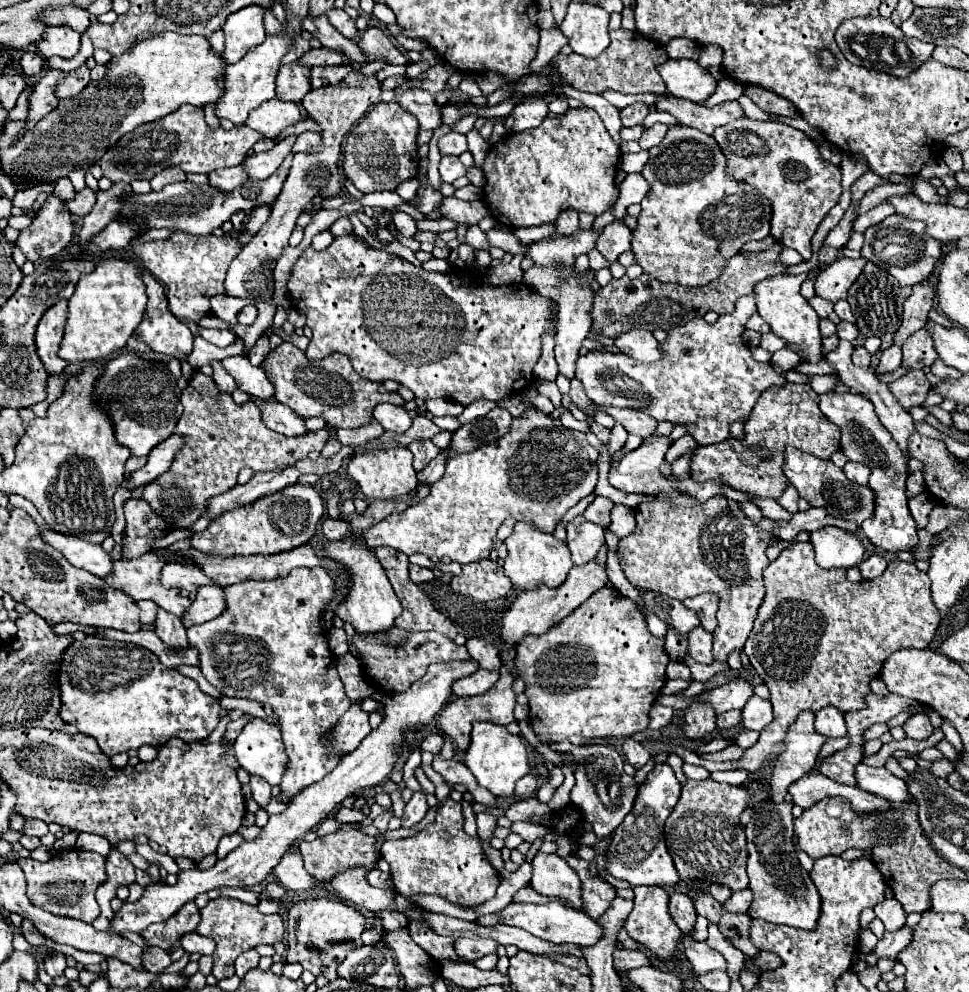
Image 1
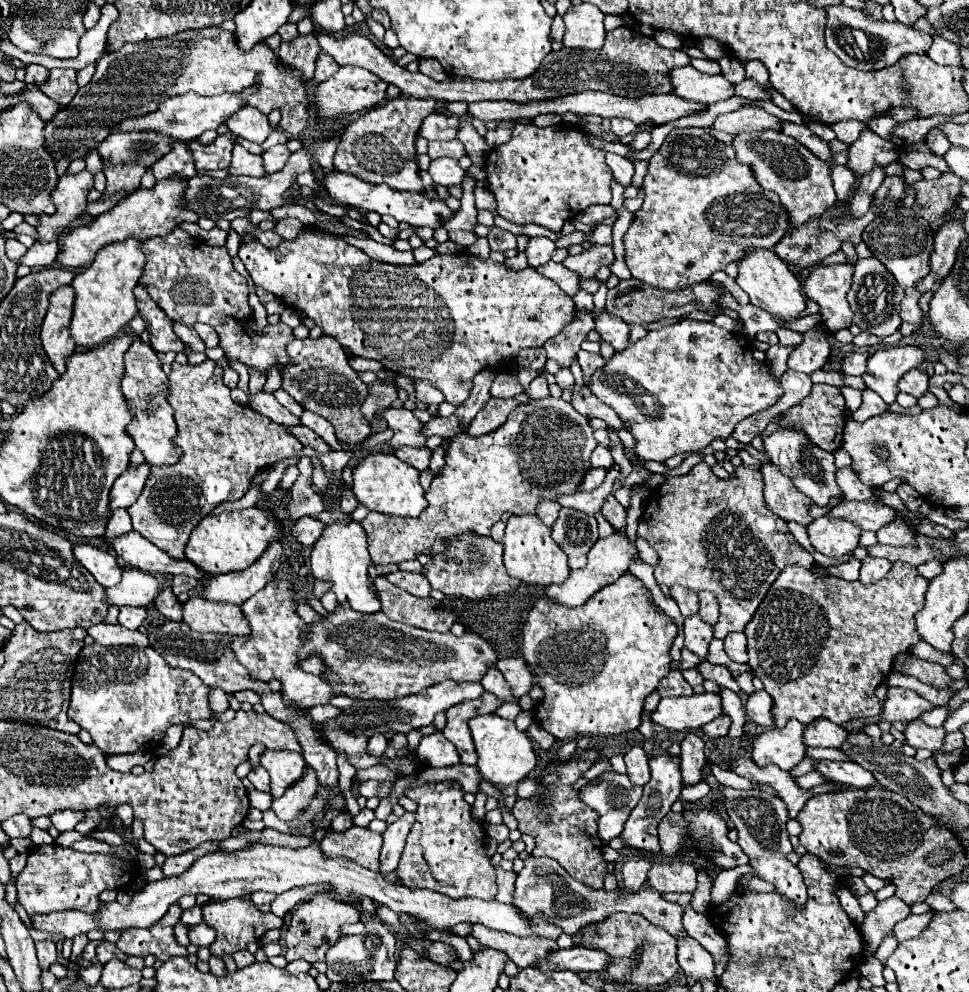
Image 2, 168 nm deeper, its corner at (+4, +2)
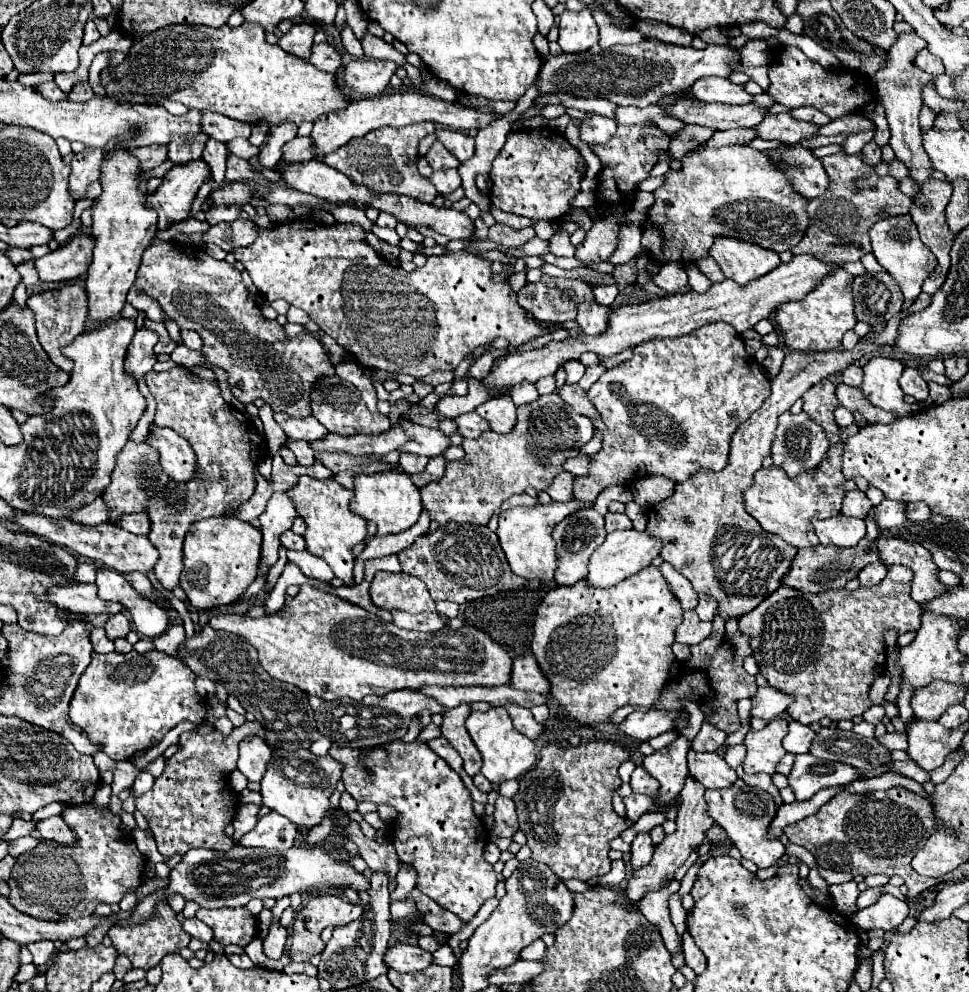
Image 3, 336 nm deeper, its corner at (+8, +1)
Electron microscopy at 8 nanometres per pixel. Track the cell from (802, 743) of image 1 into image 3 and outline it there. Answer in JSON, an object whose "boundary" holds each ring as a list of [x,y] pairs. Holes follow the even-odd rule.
{"boundary":[[[779,717],[767,723],[765,729],[755,731],[749,729],[743,745],[747,749],[747,757],[743,761],[743,771],[753,775],[753,773],[775,773],[775,767],[779,759],[785,755],[783,751],[783,737],[787,735],[787,725],[789,721]]]}

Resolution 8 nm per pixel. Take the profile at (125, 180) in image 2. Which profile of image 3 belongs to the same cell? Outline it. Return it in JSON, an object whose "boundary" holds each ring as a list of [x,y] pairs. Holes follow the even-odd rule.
{"boundary":[[[167,145],[137,147],[137,149],[131,149],[131,153],[133,153],[135,157],[139,157],[143,171],[151,171],[151,169],[155,169],[155,167],[159,167],[161,163],[167,161]]]}

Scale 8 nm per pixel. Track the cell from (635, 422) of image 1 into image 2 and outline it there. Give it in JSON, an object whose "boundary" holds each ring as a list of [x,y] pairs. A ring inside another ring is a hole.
{"boundary":[[[587,386],[573,390],[573,400],[571,400],[573,408],[579,410],[583,416],[587,418],[601,418],[607,422],[607,426],[615,428],[615,430],[627,430],[627,426],[623,424],[623,420],[619,420],[617,412],[613,412],[613,408],[609,408],[607,404],[599,402],[591,390]]]}

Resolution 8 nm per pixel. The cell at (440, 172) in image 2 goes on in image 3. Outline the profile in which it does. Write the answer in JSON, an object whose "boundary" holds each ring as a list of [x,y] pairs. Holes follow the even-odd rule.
{"boundary":[[[441,169],[441,171],[433,171],[433,175],[429,177],[431,183],[437,187],[437,191],[441,195],[445,193],[451,193],[455,189],[461,187],[461,177],[459,177],[459,171],[457,169]]]}

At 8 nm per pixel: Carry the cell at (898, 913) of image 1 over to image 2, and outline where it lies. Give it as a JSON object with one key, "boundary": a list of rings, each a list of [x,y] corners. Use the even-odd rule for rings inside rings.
{"boundary":[[[891,896],[883,902],[879,902],[865,918],[865,922],[859,926],[863,934],[863,956],[869,958],[875,954],[879,944],[885,936],[891,936],[893,926],[907,918],[911,914],[909,906],[899,900],[897,896]]]}

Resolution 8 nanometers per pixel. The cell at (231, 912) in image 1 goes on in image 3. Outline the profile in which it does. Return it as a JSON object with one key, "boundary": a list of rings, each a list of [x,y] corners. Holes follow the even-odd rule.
{"boundary":[[[199,909],[197,919],[213,929],[213,937],[221,945],[245,947],[257,937],[257,919],[245,909]]]}

